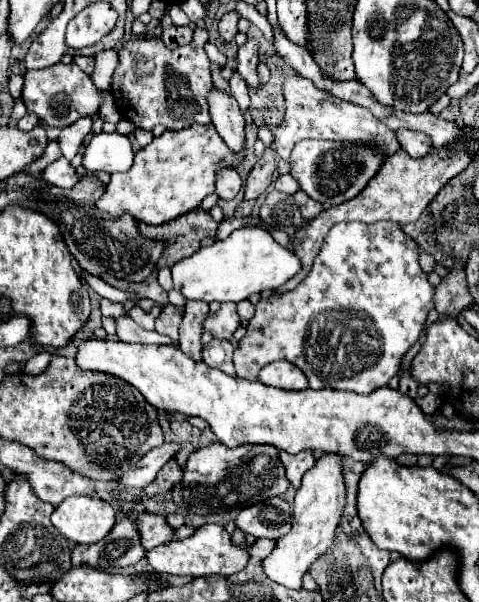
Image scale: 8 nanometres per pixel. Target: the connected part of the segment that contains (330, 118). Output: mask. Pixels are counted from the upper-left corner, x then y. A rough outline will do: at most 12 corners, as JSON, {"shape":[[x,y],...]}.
{"shape":[[294,75],[274,135],[289,161],[294,139],[362,143],[392,155],[396,135],[368,109]]}

